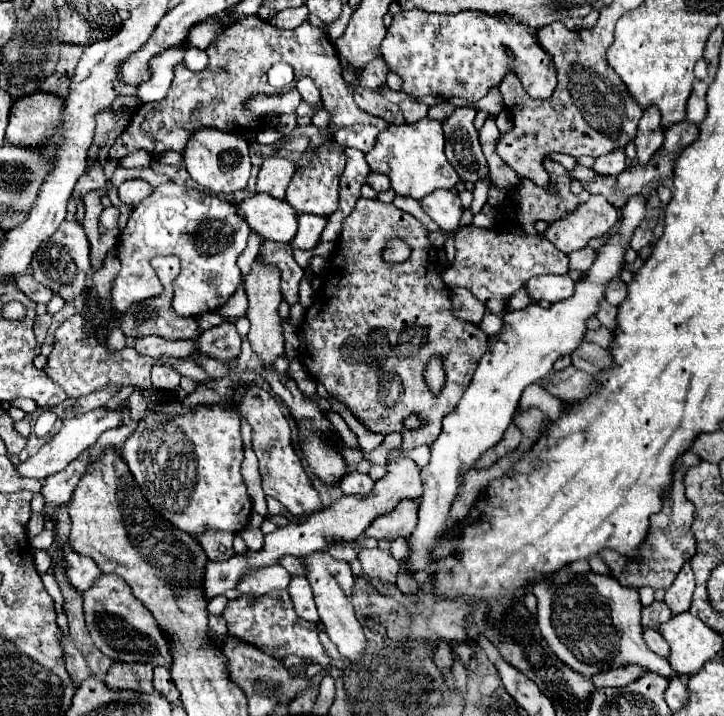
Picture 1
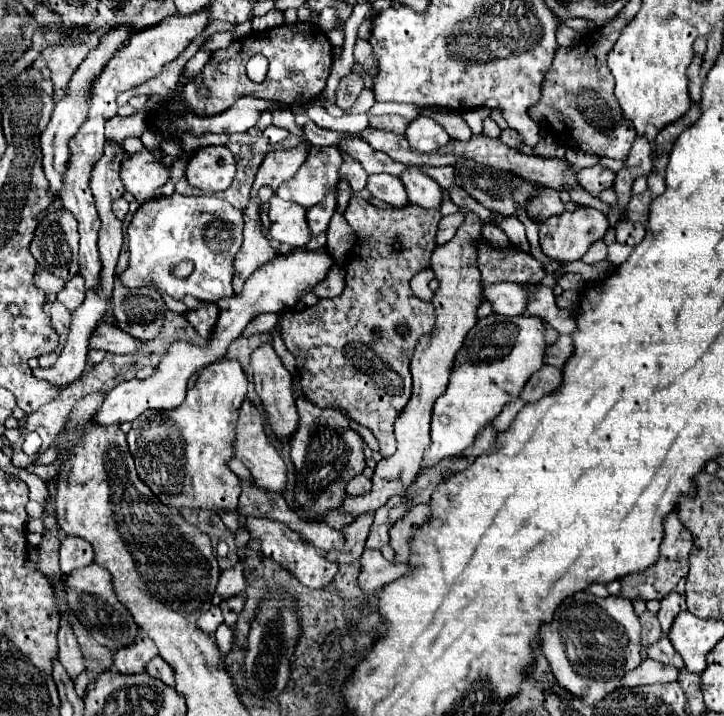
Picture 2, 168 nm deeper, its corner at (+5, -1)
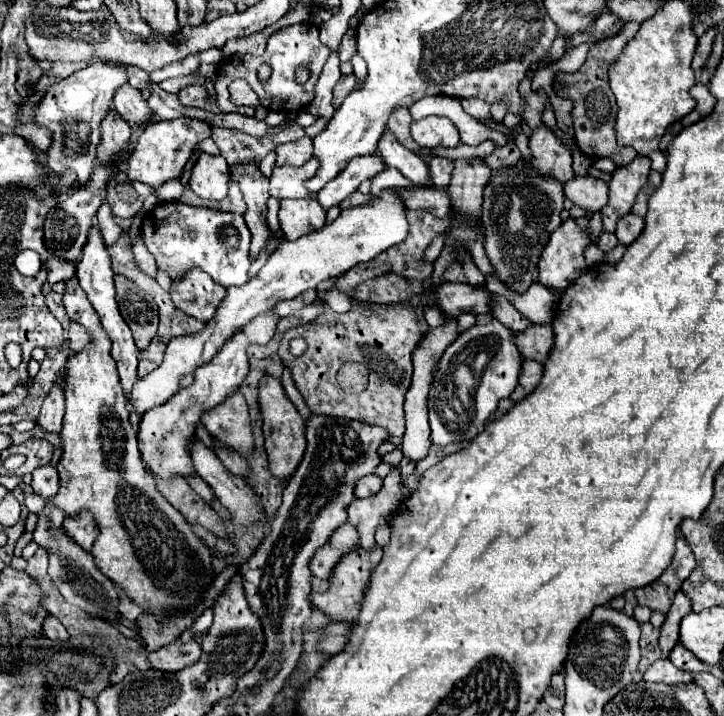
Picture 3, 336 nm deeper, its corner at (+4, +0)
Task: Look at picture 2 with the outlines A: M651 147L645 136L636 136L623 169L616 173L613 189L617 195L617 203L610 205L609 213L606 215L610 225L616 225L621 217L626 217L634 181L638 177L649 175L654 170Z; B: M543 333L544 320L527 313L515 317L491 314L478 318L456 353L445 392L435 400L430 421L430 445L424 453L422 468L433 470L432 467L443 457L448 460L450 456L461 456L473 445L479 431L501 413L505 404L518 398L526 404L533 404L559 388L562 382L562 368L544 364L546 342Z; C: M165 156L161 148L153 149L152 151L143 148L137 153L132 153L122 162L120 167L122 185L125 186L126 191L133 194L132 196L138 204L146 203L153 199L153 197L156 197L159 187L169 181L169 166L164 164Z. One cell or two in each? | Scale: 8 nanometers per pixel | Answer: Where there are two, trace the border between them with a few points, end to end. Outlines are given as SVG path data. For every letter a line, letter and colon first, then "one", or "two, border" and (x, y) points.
A: one
B: two, border (544, 364), (524, 383), (518, 394), (519, 397)
C: one

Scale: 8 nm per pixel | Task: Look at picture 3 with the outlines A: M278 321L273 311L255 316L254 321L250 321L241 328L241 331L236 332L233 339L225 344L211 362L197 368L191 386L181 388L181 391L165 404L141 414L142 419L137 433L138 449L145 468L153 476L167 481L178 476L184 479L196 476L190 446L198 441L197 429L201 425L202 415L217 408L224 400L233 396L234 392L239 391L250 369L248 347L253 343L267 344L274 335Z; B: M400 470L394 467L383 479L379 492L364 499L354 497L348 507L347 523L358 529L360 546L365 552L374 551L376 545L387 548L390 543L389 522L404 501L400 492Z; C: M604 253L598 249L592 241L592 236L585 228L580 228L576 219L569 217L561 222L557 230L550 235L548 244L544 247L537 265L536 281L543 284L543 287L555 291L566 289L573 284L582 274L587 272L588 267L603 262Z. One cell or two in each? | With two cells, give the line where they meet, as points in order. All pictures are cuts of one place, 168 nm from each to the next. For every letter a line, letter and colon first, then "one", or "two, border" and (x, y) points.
A: one
B: two, border (388, 524), (382, 523), (375, 530), (374, 540), (377, 544)
C: two, border (593, 243), (583, 252), (585, 263), (588, 266)

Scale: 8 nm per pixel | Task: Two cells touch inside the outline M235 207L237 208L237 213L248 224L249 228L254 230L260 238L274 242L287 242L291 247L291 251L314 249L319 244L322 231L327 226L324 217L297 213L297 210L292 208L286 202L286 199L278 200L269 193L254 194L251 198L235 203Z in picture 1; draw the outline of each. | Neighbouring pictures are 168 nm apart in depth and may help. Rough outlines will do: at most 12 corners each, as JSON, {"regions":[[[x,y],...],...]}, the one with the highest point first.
{"regions":[[[257,193],[235,203],[260,238],[289,243],[297,210]],[[297,213],[298,229],[289,245],[312,250],[327,223],[324,217]]]}

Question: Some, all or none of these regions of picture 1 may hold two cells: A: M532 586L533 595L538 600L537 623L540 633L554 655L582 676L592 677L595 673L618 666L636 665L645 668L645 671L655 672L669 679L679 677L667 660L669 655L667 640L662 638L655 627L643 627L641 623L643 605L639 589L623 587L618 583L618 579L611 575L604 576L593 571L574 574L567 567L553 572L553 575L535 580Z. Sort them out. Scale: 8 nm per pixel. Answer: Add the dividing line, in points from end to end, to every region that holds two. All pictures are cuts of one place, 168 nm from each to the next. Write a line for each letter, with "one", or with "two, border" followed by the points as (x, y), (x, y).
A: two, border (643, 627), (642, 638), (645, 645), (651, 651), (666, 658)

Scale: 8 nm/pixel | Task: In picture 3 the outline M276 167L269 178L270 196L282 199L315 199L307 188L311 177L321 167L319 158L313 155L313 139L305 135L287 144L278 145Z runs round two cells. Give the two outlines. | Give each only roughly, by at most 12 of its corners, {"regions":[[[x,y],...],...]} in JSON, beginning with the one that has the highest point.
{"regions":[[[305,135],[278,145],[276,167],[299,167],[313,155]],[[321,161],[299,167],[275,167],[270,196],[315,199],[307,188]]]}

